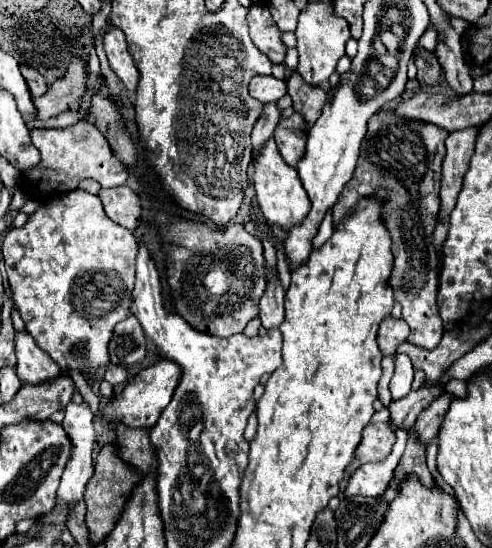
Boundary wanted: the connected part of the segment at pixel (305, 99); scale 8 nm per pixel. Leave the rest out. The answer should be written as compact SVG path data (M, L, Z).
M294 70L290 72L290 78L288 78L288 94L294 102L294 110L304 116L308 126L312 126L326 104L326 92L318 86L306 84L302 76Z

